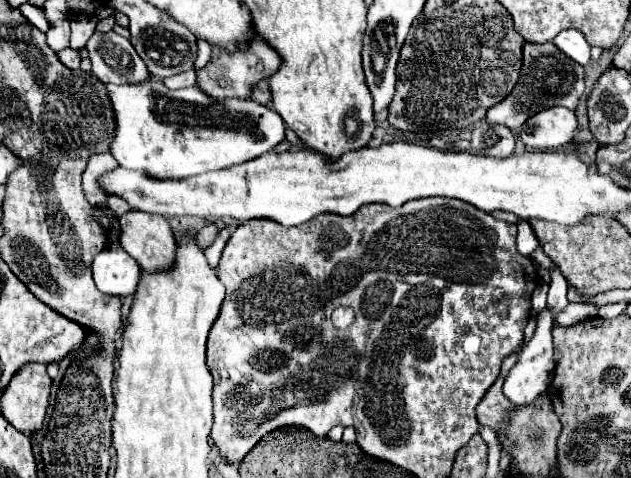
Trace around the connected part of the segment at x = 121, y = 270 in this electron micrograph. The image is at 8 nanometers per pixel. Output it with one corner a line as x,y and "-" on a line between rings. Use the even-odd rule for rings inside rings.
107,245
93,259
93,279
99,291
109,295
133,295
139,287
143,269
119,245

